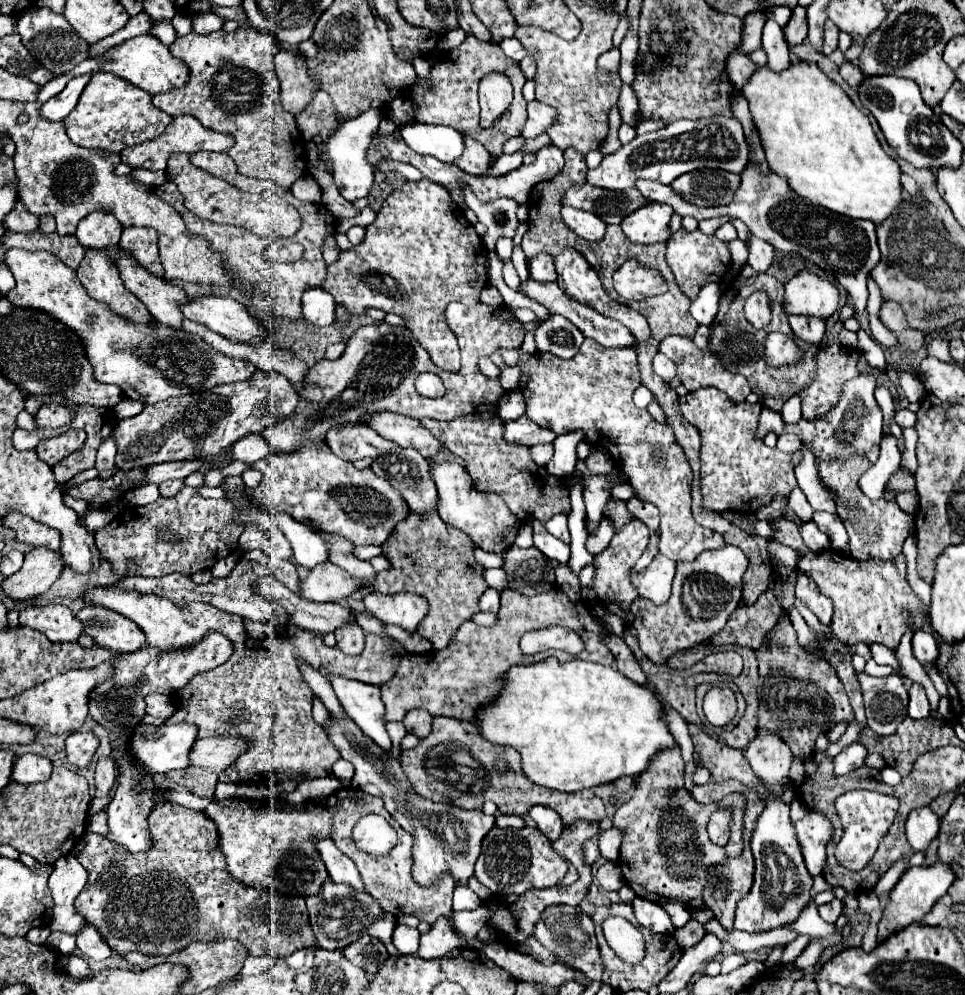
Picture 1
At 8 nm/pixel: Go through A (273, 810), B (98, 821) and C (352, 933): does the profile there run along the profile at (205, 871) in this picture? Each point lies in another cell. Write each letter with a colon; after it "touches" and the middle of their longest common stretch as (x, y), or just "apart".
A: touches (234, 877)
B: touches (95, 832)
C: touches (308, 919)

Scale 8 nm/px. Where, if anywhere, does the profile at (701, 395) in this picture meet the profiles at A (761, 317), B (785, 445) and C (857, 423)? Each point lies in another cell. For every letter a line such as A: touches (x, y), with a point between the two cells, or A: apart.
A: apart
B: touches (786, 452)
C: touches (757, 427)

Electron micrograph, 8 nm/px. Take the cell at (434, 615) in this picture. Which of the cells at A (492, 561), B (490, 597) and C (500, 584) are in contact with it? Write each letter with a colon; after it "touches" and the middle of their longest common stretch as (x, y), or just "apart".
A: touches (476, 559)
B: touches (479, 599)
C: touches (484, 578)

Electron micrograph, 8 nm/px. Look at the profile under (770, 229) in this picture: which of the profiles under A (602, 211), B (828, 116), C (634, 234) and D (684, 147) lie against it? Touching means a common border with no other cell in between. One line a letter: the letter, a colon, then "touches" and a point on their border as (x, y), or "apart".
A: touches (642, 195)
B: touches (821, 205)
C: touches (663, 204)
D: touches (651, 180)

